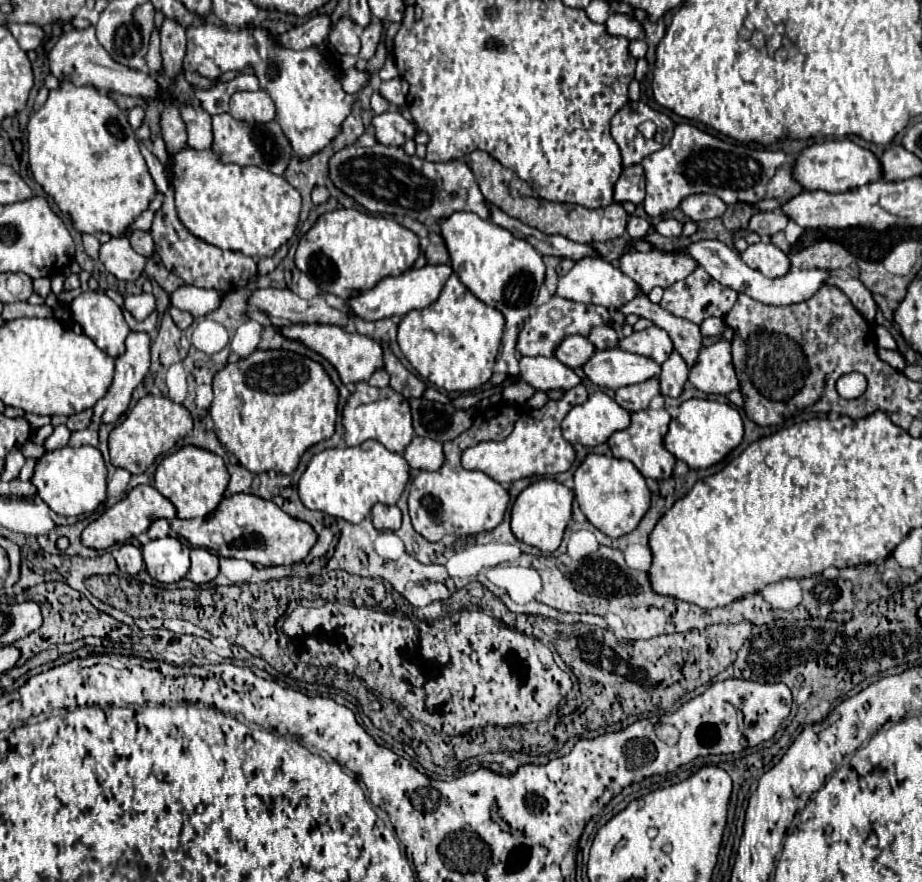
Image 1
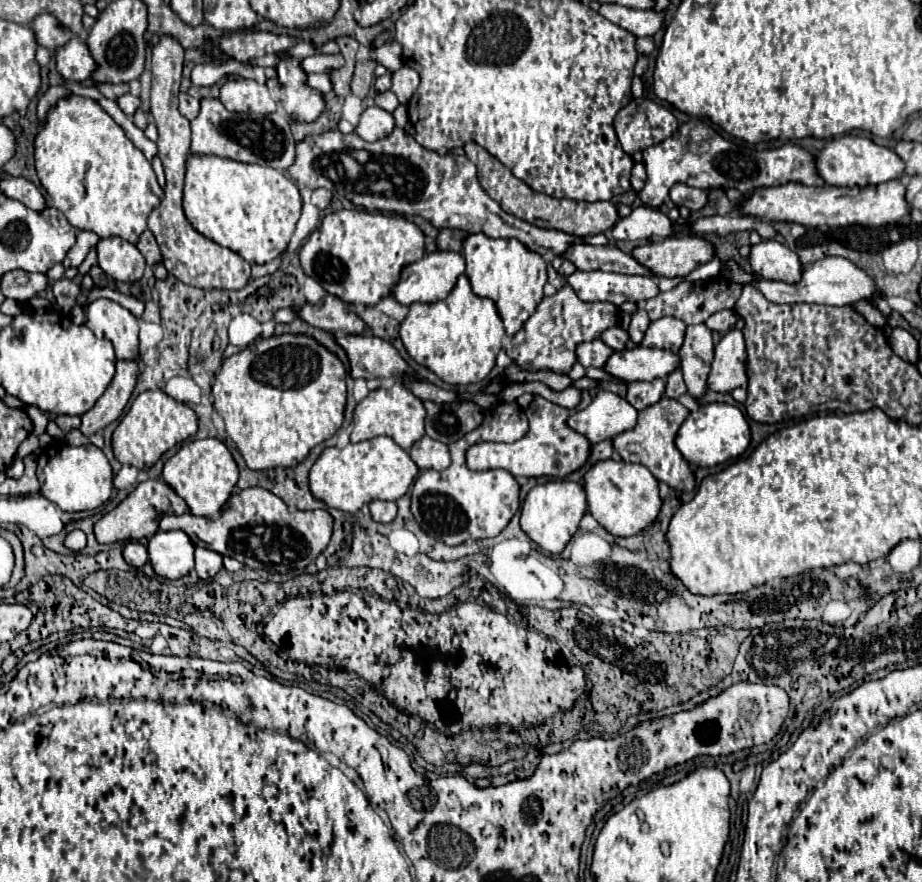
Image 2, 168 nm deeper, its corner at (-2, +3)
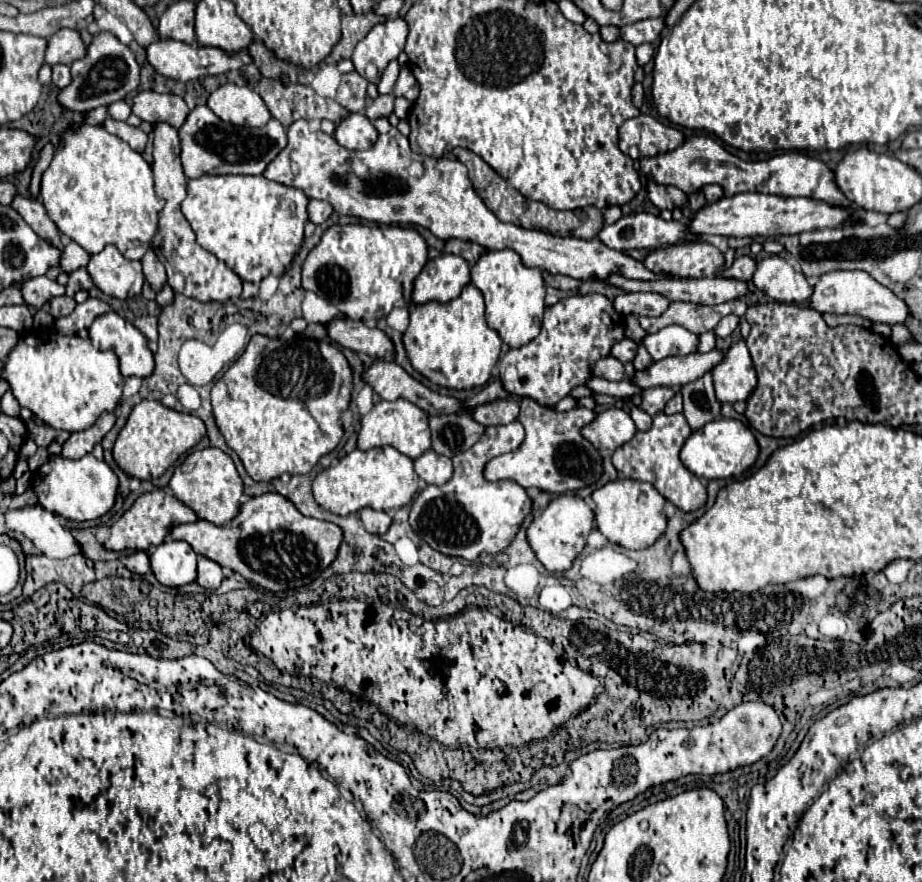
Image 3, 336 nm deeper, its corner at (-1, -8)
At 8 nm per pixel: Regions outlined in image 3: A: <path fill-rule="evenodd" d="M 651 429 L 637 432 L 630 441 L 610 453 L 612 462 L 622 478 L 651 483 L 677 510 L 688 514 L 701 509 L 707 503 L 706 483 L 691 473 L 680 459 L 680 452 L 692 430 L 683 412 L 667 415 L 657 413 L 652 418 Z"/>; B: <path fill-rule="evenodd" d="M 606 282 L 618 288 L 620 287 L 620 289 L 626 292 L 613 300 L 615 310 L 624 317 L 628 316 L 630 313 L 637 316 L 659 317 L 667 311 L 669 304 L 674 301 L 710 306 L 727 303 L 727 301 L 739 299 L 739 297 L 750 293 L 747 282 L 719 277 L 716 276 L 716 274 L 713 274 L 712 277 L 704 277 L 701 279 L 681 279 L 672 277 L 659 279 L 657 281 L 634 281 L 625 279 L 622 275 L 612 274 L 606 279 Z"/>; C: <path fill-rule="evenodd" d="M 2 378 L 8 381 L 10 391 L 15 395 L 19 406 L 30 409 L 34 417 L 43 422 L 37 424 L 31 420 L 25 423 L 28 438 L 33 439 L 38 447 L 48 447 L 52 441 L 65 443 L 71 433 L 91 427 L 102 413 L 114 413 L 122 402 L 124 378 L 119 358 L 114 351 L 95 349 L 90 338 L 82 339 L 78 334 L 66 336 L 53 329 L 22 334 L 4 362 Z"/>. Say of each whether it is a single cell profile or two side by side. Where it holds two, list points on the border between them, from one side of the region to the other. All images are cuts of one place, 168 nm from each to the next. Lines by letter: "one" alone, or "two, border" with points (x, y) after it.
A: one
B: two, border (626, 292), (659, 292), (672, 301)
C: two, border (43, 424), (46, 423), (54, 428), (65, 430), (69, 434)

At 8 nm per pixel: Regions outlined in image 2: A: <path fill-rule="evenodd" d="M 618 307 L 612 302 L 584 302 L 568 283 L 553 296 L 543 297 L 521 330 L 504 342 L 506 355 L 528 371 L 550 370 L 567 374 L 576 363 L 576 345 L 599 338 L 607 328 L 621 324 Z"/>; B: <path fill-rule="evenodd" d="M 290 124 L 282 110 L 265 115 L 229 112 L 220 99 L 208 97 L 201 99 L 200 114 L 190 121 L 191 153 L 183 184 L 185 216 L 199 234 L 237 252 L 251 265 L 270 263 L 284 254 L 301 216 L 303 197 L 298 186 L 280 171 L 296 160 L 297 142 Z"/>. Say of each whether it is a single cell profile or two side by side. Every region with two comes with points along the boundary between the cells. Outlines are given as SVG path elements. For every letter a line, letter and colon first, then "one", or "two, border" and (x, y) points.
A: one
B: two, border (191, 153), (219, 155), (238, 161), (260, 163), (279, 170)

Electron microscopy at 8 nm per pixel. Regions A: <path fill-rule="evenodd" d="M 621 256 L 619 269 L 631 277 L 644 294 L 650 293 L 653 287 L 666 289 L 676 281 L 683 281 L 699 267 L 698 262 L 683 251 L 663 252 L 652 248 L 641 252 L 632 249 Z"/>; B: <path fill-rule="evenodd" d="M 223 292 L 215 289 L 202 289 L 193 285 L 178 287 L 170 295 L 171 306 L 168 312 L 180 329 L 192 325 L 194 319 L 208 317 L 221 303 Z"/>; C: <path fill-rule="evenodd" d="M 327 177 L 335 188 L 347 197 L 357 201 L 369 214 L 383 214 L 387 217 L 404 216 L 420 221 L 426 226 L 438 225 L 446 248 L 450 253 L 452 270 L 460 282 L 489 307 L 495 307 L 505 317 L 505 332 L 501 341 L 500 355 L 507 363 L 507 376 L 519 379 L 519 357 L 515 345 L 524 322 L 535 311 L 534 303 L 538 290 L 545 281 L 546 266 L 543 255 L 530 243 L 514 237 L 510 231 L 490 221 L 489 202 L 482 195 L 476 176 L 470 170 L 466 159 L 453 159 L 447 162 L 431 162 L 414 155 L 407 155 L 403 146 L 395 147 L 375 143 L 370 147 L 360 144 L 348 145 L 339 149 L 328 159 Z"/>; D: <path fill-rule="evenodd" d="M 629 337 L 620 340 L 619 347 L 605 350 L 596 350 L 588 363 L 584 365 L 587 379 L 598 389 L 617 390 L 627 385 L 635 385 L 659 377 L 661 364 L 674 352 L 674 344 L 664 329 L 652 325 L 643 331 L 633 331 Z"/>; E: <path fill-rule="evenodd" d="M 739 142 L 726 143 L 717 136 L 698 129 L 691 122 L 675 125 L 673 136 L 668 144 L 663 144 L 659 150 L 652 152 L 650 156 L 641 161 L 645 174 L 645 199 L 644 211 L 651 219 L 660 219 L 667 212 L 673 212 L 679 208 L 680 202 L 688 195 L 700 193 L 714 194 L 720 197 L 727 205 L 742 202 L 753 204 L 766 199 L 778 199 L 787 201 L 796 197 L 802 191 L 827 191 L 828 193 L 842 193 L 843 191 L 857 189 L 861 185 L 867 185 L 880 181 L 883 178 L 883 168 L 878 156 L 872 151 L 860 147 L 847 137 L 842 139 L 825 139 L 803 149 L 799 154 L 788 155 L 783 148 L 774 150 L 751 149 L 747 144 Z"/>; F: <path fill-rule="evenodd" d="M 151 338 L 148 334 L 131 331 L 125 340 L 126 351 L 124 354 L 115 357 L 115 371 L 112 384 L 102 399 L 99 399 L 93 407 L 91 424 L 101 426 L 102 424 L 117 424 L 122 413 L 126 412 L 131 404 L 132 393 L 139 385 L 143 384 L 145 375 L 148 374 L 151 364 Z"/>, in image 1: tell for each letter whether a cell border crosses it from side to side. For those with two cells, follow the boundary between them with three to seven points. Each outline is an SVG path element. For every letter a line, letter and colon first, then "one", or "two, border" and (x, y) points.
A: one
B: two, border (171, 306), (173, 305), (185, 310), (196, 318)
C: two, border (489, 220), (481, 218), (475, 212), (459, 210), (444, 218), (438, 225)
D: two, border (618, 347), (651, 357), (660, 364)
E: two, border (796, 155), (792, 173), (794, 178), (805, 189)
F: one

